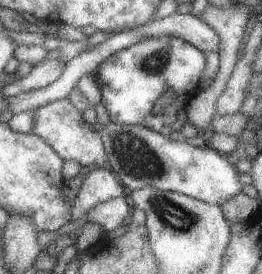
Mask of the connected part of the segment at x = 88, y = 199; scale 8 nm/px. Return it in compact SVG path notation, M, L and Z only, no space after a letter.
M109 167L87 172L79 186L77 196L73 199L69 223L79 219L85 212L89 212L95 204L125 194L125 188L119 184Z

